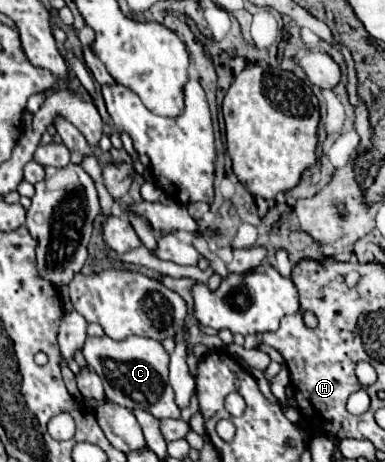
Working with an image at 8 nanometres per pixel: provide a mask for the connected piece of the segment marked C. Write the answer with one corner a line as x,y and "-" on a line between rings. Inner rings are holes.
88,337
84,341
82,353
100,375
104,383
106,397
128,409
142,409
154,417
180,419
180,407
174,401
174,389
168,381
168,361
170,355
160,341
148,337
128,337
124,341
114,341
110,337

